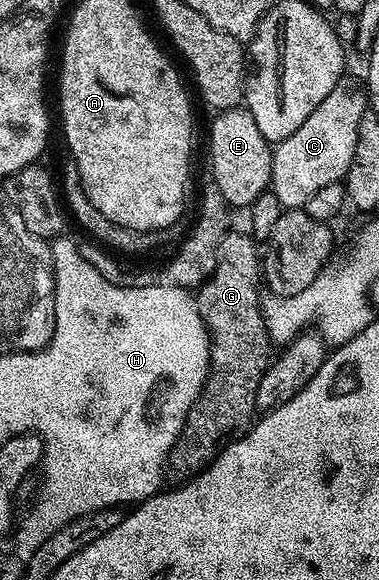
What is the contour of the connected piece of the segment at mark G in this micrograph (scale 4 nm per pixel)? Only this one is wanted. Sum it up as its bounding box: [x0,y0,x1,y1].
[167,232,271,480]

